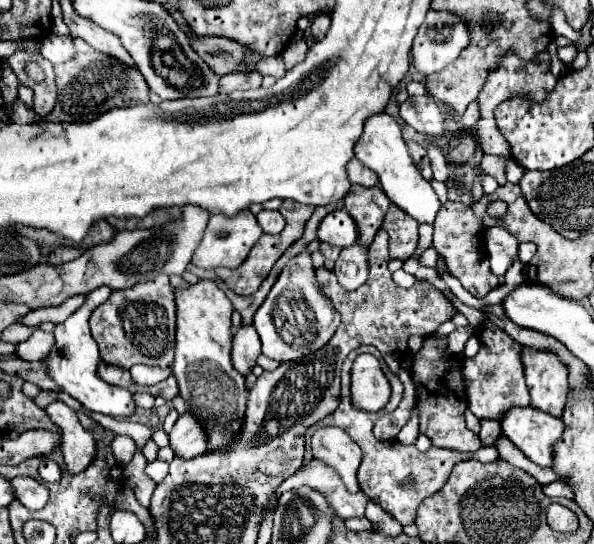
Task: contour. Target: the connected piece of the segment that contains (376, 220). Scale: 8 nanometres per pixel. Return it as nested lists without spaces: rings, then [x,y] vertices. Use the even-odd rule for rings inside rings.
[[[369,188],[367,200],[343,200],[343,208],[353,216],[359,228],[359,244],[369,248],[377,230],[381,228],[383,216],[389,208],[389,198],[381,188]]]

